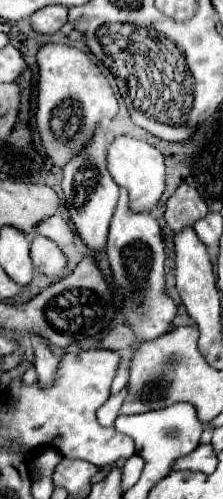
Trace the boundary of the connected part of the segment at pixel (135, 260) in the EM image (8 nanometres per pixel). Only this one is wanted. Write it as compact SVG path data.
M120 188L120 200L116 206L116 212L110 222L110 236L106 246L110 268L112 268L112 282L120 288L120 292L126 296L124 302L124 316L128 324L132 326L134 334L140 338L140 342L122 352L122 364L118 368L118 376L112 384L112 394L120 392L128 382L128 364L134 354L134 350L146 342L154 340L156 336L162 336L172 326L172 320L176 316L176 306L172 298L164 292L164 242L160 234L160 224L150 212L134 212L128 206L128 192L126 188Z

